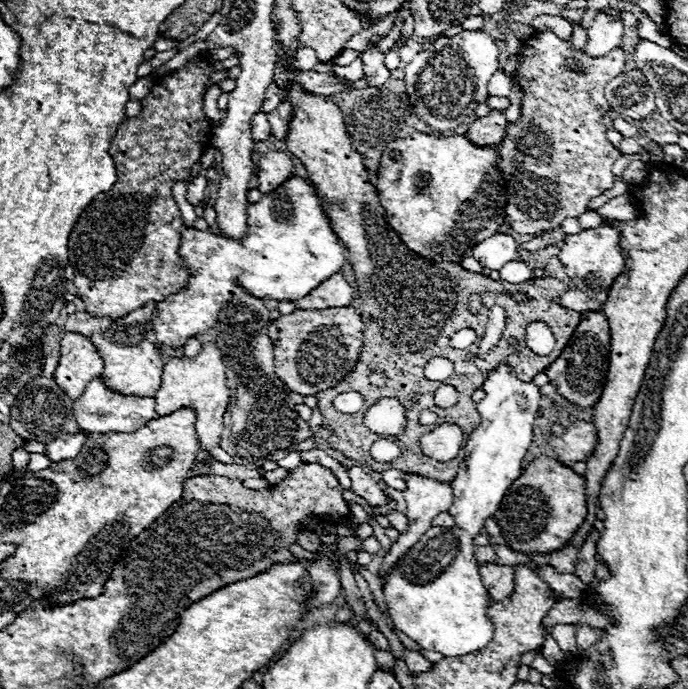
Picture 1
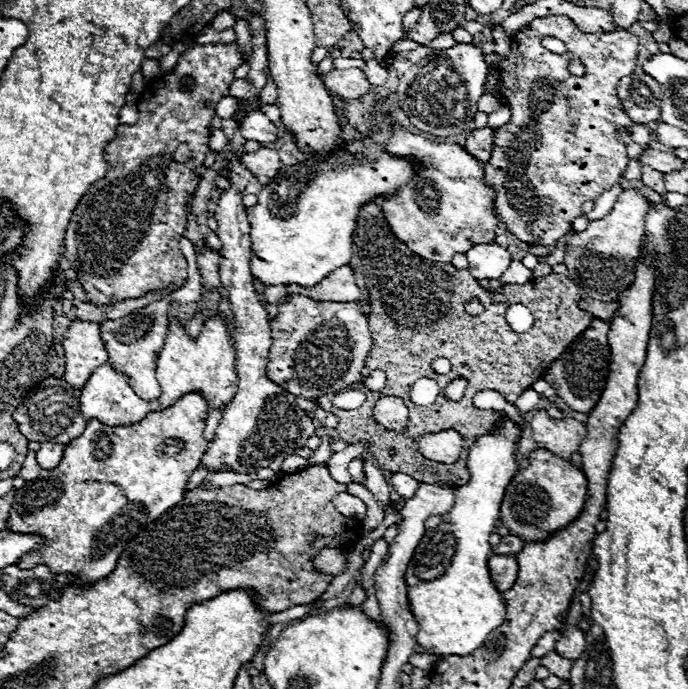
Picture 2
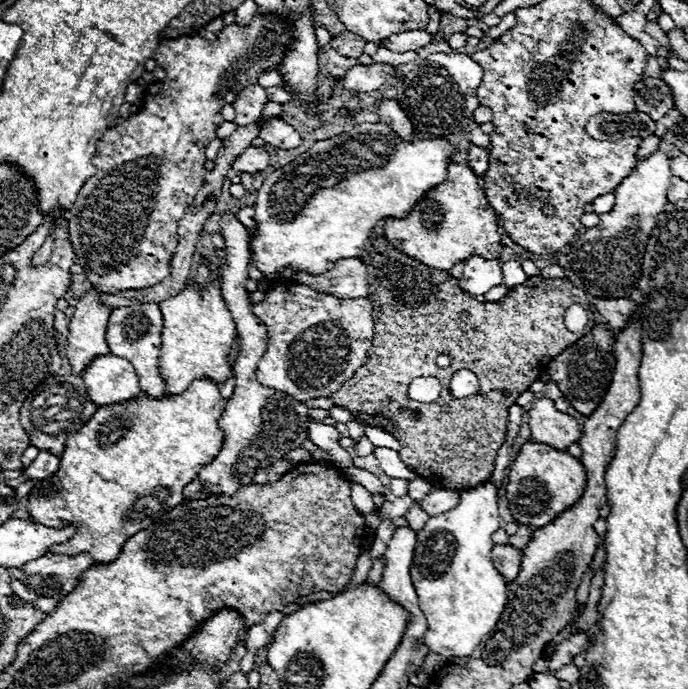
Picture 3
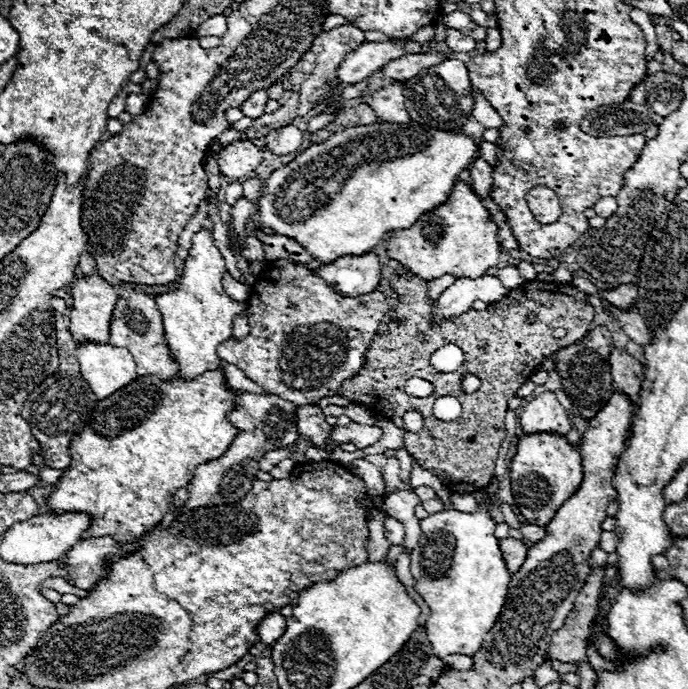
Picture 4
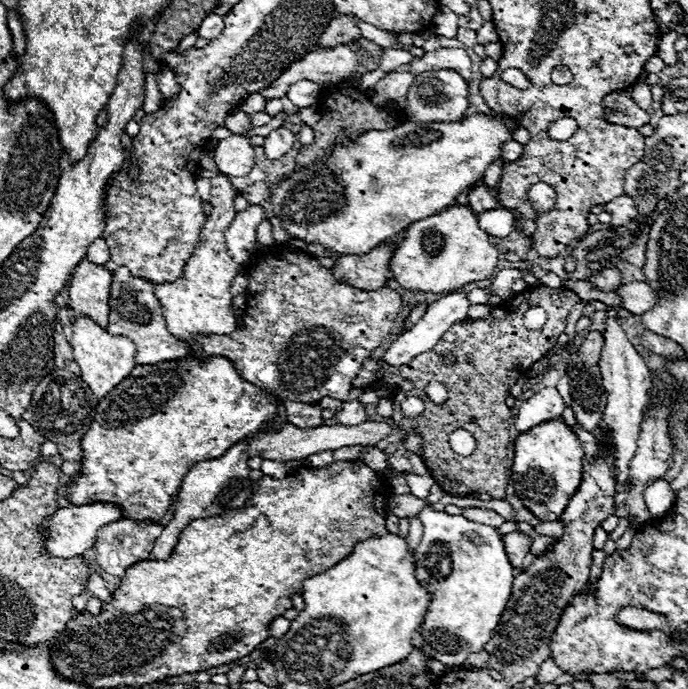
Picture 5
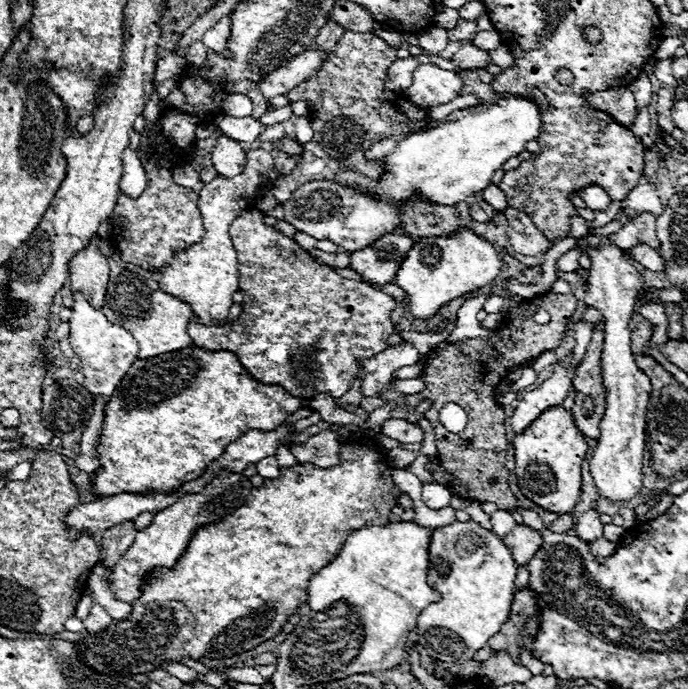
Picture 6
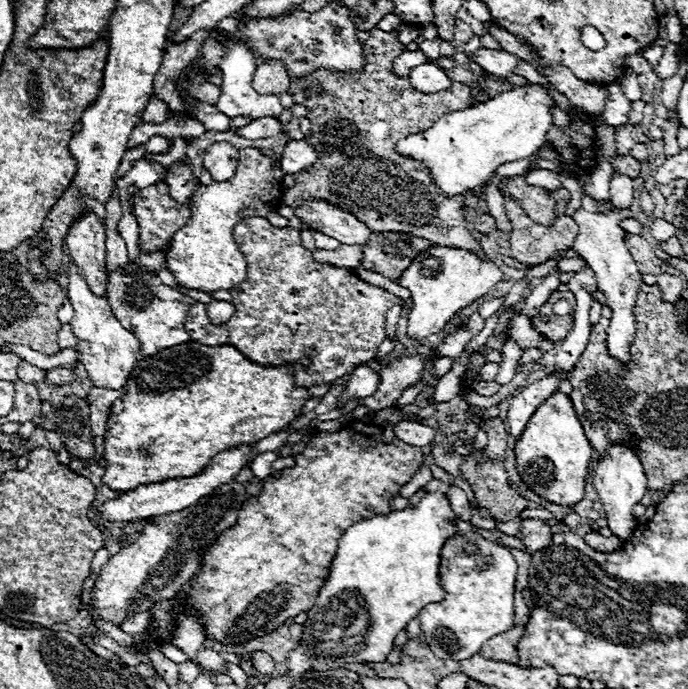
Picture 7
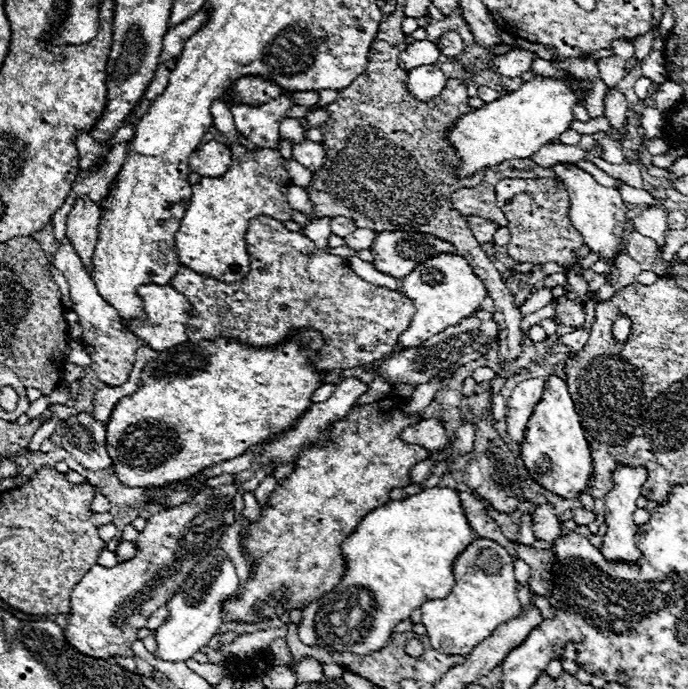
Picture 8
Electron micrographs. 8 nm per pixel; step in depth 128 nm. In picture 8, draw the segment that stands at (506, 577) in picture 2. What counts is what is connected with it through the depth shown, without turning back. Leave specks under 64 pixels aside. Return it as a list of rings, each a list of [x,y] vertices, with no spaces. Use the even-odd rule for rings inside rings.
[[[550,502],[536,506],[532,514],[532,528],[536,538],[546,542],[554,542],[558,536],[562,536],[562,522],[558,520],[558,512],[554,512]]]

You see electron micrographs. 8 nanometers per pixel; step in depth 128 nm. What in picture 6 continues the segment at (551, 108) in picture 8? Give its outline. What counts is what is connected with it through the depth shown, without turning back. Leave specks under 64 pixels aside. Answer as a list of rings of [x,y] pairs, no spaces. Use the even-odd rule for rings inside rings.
[[[504,96],[504,98],[498,98],[496,102],[478,104],[478,106],[466,108],[466,110],[456,110],[442,120],[430,122],[424,130],[410,132],[410,136],[402,136],[402,138],[382,140],[366,152],[366,158],[386,160],[386,164],[388,164],[388,172],[382,176],[382,180],[376,186],[378,200],[358,194],[356,190],[346,188],[338,182],[316,180],[316,182],[308,182],[308,184],[300,186],[292,194],[292,198],[286,204],[282,204],[286,210],[284,220],[288,224],[292,224],[296,230],[314,236],[316,240],[332,240],[334,244],[338,244],[340,248],[350,250],[350,252],[362,250],[362,248],[370,246],[374,240],[378,240],[380,236],[384,236],[386,232],[396,230],[396,226],[400,224],[398,222],[398,212],[400,212],[398,200],[400,198],[406,200],[414,194],[416,188],[420,188],[420,192],[426,198],[430,198],[432,202],[458,204],[466,196],[472,196],[472,194],[488,188],[492,174],[496,170],[500,170],[508,158],[524,152],[526,142],[538,140],[540,128],[542,128],[542,114],[540,114],[538,104],[534,100],[522,98],[522,96]]]

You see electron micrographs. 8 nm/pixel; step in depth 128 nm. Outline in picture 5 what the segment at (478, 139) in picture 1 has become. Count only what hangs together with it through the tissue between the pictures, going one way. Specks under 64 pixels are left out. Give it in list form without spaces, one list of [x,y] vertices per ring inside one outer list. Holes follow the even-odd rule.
[[[480,182],[478,186],[474,186],[474,190],[468,192],[468,204],[476,214],[482,214],[486,210],[498,208],[498,202],[496,202],[494,194],[490,192],[490,188],[484,182]]]

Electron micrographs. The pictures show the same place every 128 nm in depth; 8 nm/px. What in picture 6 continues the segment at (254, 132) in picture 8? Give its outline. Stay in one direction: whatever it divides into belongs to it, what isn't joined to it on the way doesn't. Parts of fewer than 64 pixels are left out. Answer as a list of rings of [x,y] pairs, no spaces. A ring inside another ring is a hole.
[[[224,16],[224,18],[218,20],[210,30],[206,30],[202,42],[208,46],[210,52],[222,54],[222,52],[226,50],[226,42],[228,42],[228,38],[230,38],[230,28],[232,28],[230,16]],[[228,94],[226,104],[222,104],[222,112],[228,116],[236,116],[236,112],[252,112],[254,102],[246,94]]]

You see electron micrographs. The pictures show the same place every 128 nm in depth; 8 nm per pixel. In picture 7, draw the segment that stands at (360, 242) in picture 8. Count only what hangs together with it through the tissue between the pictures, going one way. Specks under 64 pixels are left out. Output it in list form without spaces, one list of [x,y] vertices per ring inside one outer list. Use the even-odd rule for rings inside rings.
[[[354,244],[354,246],[342,246],[342,250],[322,250],[317,248],[312,251],[312,254],[315,260],[320,260],[320,262],[330,262],[330,264],[354,270],[354,268],[360,266],[362,250],[364,250],[364,246]]]

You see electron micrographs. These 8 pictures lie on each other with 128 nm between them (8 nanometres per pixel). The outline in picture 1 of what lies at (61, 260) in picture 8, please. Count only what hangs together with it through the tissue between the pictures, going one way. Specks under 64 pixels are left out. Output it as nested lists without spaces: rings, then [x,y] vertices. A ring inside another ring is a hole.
[[[96,376],[84,390],[84,394],[74,400],[74,416],[84,432],[136,432],[154,416],[154,398],[142,396],[126,396],[120,392],[112,392],[100,376]]]

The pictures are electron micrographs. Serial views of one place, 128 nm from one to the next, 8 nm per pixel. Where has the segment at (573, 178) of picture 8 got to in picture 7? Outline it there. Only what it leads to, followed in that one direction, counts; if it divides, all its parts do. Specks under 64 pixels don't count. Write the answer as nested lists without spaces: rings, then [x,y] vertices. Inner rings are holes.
[[[592,174],[574,176],[574,178],[582,186],[582,194],[580,194],[582,206],[580,206],[580,210],[576,210],[572,214],[574,222],[578,224],[578,230],[580,230],[572,250],[576,250],[596,274],[598,290],[606,296],[606,304],[610,304],[610,308],[612,308],[612,318],[610,318],[608,338],[606,338],[608,350],[614,358],[626,362],[626,360],[630,360],[630,346],[632,346],[634,332],[636,332],[636,322],[634,322],[632,310],[634,310],[638,286],[642,284],[642,274],[638,272],[638,266],[632,260],[632,256],[628,252],[628,246],[626,246],[626,230],[622,230],[622,226],[620,226],[620,222],[630,218],[632,214],[630,214],[630,208],[614,210],[610,200],[596,202],[592,196],[588,196],[584,192],[584,188],[590,184]]]

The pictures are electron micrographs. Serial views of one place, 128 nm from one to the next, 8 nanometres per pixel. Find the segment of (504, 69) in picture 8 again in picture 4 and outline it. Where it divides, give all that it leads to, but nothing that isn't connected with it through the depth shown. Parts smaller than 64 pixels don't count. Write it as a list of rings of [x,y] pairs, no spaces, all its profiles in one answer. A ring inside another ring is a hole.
[[[420,52],[420,54],[402,56],[398,60],[390,60],[390,64],[386,64],[380,70],[392,80],[408,80],[412,76],[418,76],[418,72],[432,68],[434,64],[442,64],[442,60],[448,60],[448,56],[440,52],[434,52],[434,54]],[[472,88],[472,98],[474,98],[472,116],[474,116],[480,124],[484,124],[484,128],[500,130],[500,128],[504,126],[504,122],[502,122],[502,118],[498,116],[498,112],[486,102],[486,98],[484,98],[480,92],[476,92],[474,88]]]

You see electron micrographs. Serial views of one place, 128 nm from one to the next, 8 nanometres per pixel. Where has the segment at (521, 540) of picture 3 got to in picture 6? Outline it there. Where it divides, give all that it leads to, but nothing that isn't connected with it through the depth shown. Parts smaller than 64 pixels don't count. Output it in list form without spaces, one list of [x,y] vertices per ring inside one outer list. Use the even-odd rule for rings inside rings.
[[[562,514],[558,520],[554,520],[548,528],[556,530],[556,532],[568,532],[574,526],[574,518],[570,514]]]

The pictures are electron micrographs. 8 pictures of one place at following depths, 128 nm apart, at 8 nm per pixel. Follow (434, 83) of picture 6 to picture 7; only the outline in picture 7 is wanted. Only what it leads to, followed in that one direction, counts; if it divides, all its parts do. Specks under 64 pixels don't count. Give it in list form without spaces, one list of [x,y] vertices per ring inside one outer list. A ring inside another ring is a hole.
[[[420,64],[420,66],[412,68],[410,82],[416,90],[420,90],[424,94],[446,90],[452,84],[452,80],[446,76],[446,72],[442,68],[438,68],[436,64]]]

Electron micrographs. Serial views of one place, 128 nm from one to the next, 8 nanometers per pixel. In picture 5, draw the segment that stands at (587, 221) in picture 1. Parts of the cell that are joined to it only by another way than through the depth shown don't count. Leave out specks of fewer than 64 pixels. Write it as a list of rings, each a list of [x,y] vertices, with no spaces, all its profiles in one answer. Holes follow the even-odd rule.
[[[626,194],[614,198],[614,200],[606,202],[606,204],[596,205],[590,209],[590,212],[599,214],[605,209],[608,212],[612,212],[612,224],[614,226],[626,226],[626,224],[634,222],[634,218],[640,214],[634,198],[632,196],[626,196]]]

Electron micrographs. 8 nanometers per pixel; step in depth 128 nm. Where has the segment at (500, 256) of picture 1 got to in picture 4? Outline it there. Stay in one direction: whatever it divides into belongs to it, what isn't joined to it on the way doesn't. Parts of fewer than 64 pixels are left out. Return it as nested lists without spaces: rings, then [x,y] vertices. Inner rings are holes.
[[[480,276],[476,280],[460,278],[450,288],[446,288],[434,304],[434,322],[450,320],[454,316],[462,316],[472,308],[474,300],[482,300],[486,304],[494,304],[508,294],[508,288],[496,276]]]

